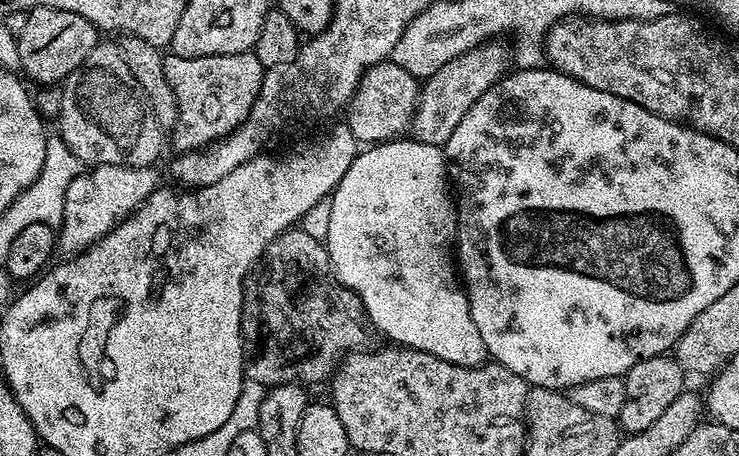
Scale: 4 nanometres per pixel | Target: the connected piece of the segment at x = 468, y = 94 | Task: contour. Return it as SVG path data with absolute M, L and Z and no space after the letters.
M493 38L477 47L459 55L458 58L446 62L432 76L427 77L421 85L419 102L416 104L416 112L413 116L411 131L413 137L428 145L443 147L449 140L454 129L466 116L466 111L490 88L497 83L507 71L507 64L510 64L510 50L503 44L503 39Z

